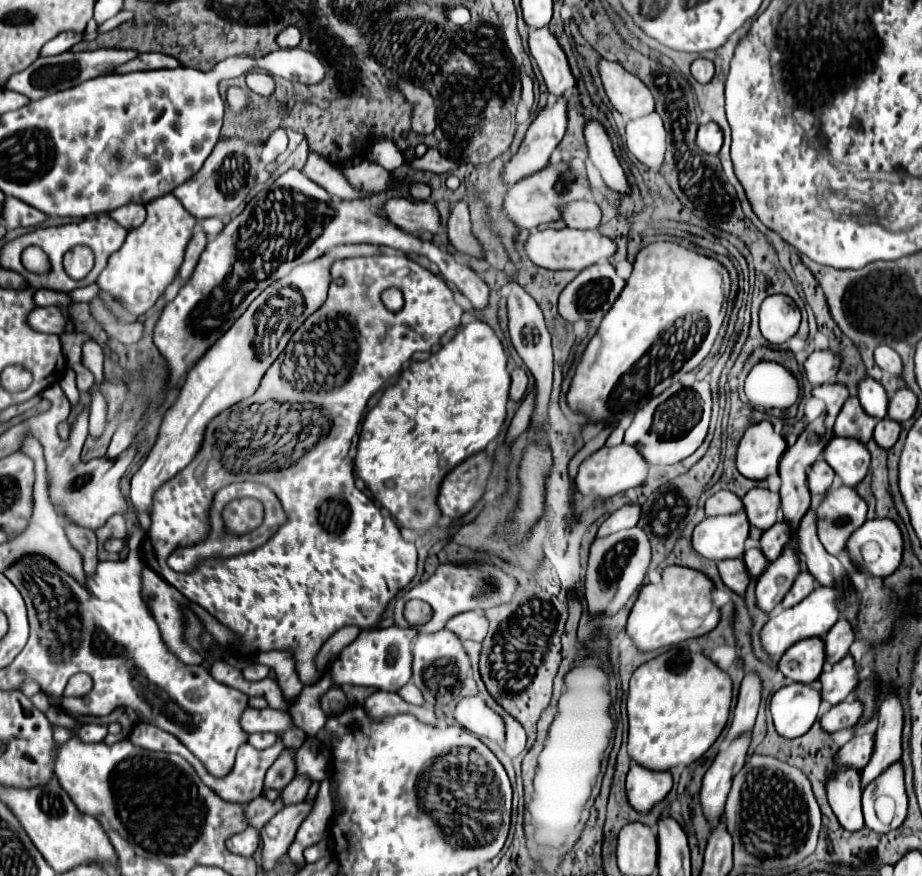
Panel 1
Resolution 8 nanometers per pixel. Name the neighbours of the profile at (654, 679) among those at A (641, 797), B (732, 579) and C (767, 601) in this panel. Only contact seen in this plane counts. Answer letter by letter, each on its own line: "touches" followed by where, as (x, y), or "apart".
A: touches (648, 768)
B: apart
C: apart

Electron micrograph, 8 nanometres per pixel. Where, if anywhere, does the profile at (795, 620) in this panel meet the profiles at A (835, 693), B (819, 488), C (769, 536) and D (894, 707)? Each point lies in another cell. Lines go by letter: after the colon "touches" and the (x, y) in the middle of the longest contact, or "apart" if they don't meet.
A: apart
B: apart
C: apart
D: apart

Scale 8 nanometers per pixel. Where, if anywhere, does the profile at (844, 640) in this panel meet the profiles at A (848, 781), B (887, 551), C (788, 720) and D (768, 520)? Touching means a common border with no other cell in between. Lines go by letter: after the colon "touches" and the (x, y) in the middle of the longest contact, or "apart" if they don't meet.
A: apart
B: apart
C: apart
D: apart

